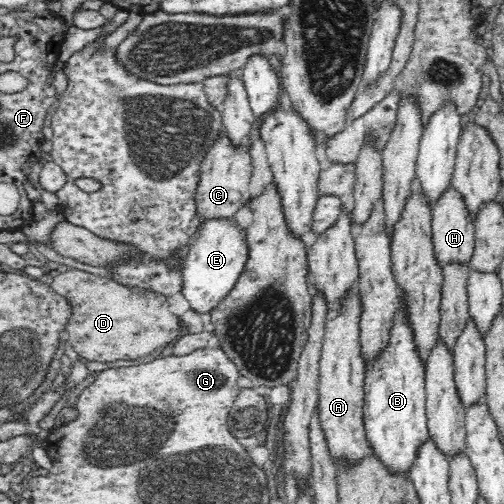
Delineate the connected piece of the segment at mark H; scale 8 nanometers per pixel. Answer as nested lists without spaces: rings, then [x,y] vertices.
[[[453,189],[446,192],[442,202],[438,202],[438,206],[431,212],[431,218],[433,256],[436,265],[440,270],[450,265],[468,267],[469,262],[474,258],[475,224],[462,199]]]

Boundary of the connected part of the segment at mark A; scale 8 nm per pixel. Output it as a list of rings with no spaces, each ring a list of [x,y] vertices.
[[[355,289],[344,300],[342,314],[334,317],[334,320],[328,320],[319,364],[316,415],[330,459],[336,467],[336,478],[340,473],[353,471],[366,458],[374,456],[363,423],[366,374],[360,357],[360,341],[358,341],[361,314],[359,304],[358,291]]]

